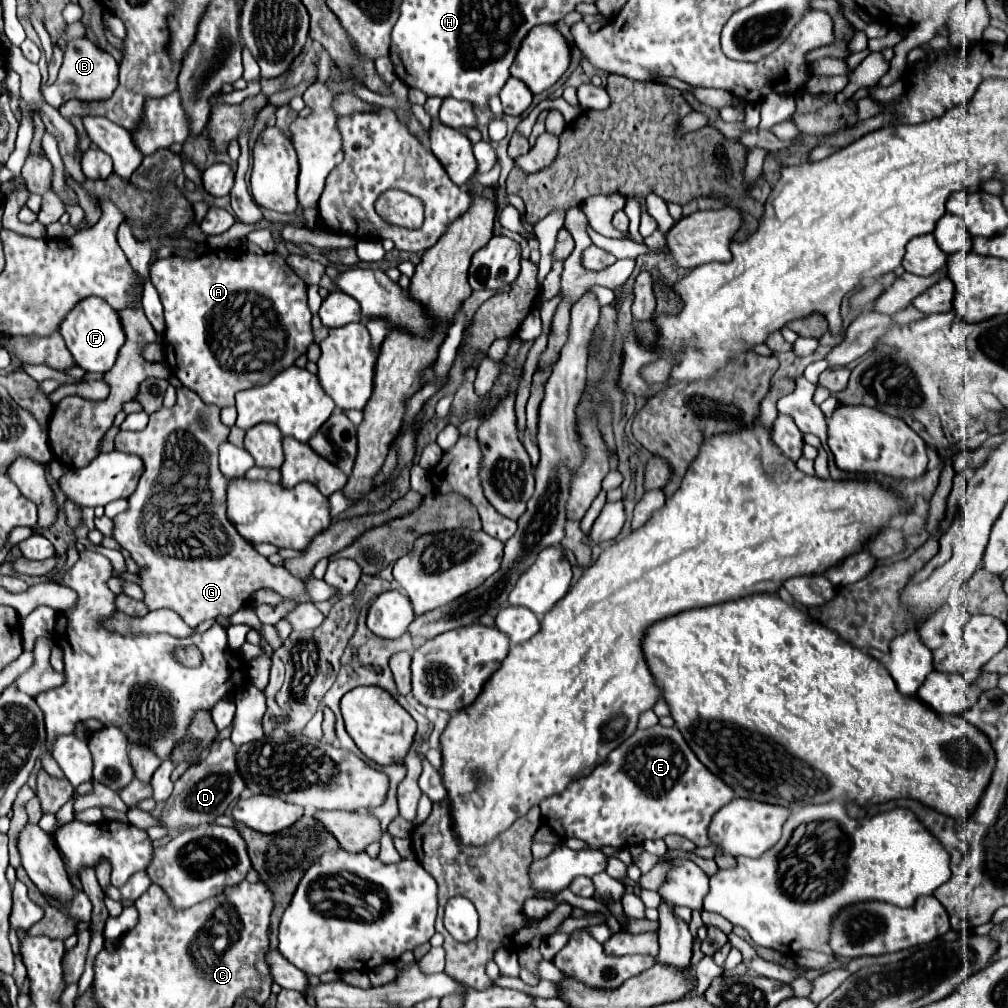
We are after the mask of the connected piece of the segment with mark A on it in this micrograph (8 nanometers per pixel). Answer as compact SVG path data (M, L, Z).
M220 250L198 258L170 256L156 260L150 276L166 316L166 362L170 366L170 356L176 358L174 376L194 390L204 404L216 404L218 408L234 406L236 392L268 384L278 372L294 366L296 358L306 354L314 342L306 284L276 252L254 256L242 250Z

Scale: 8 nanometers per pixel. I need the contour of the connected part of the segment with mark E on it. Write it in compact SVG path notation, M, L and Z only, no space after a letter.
M656 724L648 730L636 730L628 740L622 742L620 748L612 750L608 760L590 776L572 782L562 794L542 800L540 810L542 822L548 824L562 840L580 838L588 842L590 848L630 848L644 840L664 838L666 834L680 834L692 840L696 846L714 846L708 834L712 816L734 798L736 794L730 790L730 786L708 772L708 768L696 758L678 728L664 728Z

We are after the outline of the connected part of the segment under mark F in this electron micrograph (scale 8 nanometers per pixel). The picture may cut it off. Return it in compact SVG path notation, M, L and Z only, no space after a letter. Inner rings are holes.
M90 296L90 298L80 300L80 304L76 304L70 310L70 314L64 318L64 322L60 324L60 334L64 336L66 346L68 346L70 354L74 356L74 362L82 370L102 372L102 374L114 366L116 354L124 346L124 340L126 340L118 312L98 296Z

